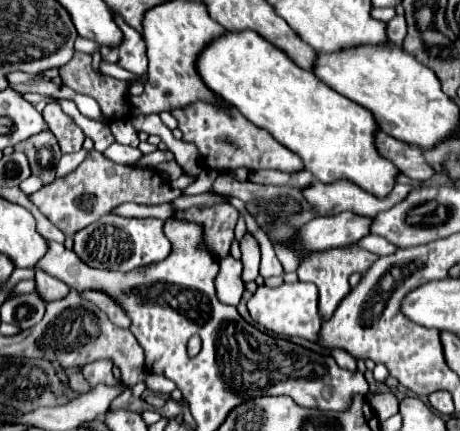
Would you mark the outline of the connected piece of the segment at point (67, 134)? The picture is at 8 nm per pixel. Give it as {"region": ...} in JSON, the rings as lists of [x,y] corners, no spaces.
{"region":[[[49,103],[43,111],[43,119],[49,125],[51,133],[57,137],[61,153],[75,153],[75,151],[81,149],[81,145],[85,141],[85,135],[73,123],[73,119],[69,119],[69,115],[63,113],[59,103]]]}

